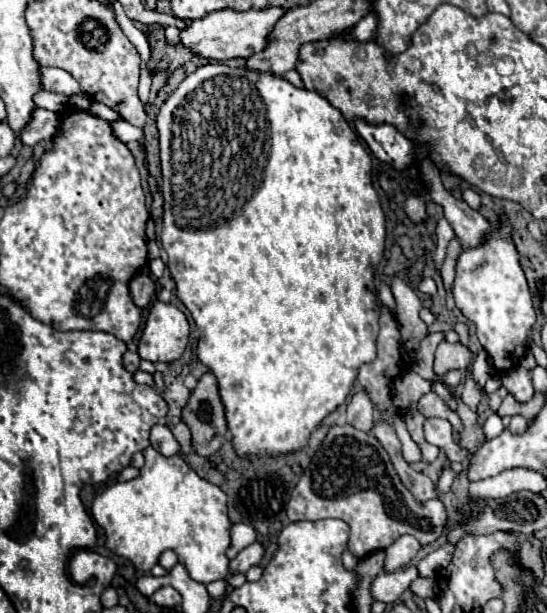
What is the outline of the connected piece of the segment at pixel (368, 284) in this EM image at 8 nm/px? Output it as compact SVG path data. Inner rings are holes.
M216 62L208 63L204 66L197 68L190 76L187 76L179 85L179 87L166 99L166 103L162 105L160 109L160 115L158 115L158 131L160 131L160 157L162 157L162 197L164 197L164 215L162 215L162 235L160 235L160 241L162 241L162 247L164 251L168 253L168 269L170 269L170 275L176 283L176 295L178 299L184 303L184 307L190 311L194 323L196 323L196 329L200 333L200 343L196 347L196 355L198 359L214 373L216 381L218 381L218 389L220 389L220 401L224 405L224 411L226 411L226 421L228 421L228 431L232 433L232 447L236 451L236 455L240 459L248 459L248 457L274 457L274 455L284 455L284 453L296 453L300 451L302 447L308 445L308 439L310 439L310 433L322 423L322 419L332 413L338 405L342 405L346 401L346 397L350 395L352 387L354 387L354 381L358 377L358 369L360 365L364 363L370 363L376 359L376 337L378 337L378 305L377 290L374 284L374 269L376 263L382 259L382 253L384 253L384 235L386 235L386 229L384 229L384 211L380 207L379 196L376 195L374 187L372 187L372 159L370 155L366 153L366 149L362 147L360 143L360 137L356 133L356 129L342 117L342 113L338 113L338 109L334 109L322 95L314 93L314 91L308 91L308 89L298 89L294 87L292 83L288 83L286 79L282 77L276 77L272 73L252 73L252 71L246 71L244 69L230 68L224 64ZM220 75L220 81L212 81L212 89L197 89L205 81L212 80L214 77ZM246 87L254 87L264 103L264 107L260 107L260 103L256 103L256 99L246 99Z

